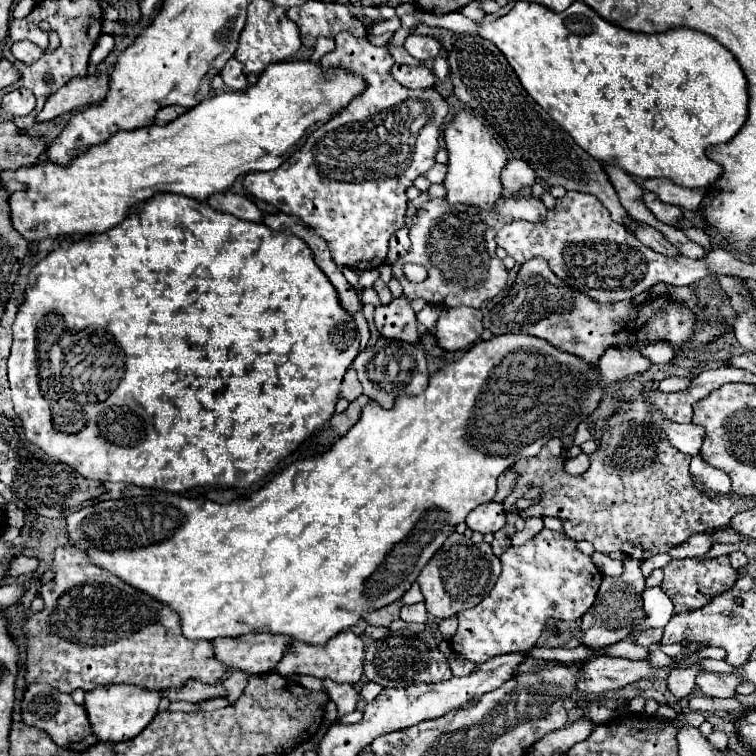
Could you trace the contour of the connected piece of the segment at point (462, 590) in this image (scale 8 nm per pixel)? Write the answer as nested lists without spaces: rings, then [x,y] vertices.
[[[452,533],[444,545],[434,553],[430,563],[422,569],[418,583],[424,593],[426,609],[438,617],[454,617],[460,611],[476,607],[494,587],[496,579],[500,577],[500,559],[492,553],[492,547],[488,543],[474,545],[468,537]]]

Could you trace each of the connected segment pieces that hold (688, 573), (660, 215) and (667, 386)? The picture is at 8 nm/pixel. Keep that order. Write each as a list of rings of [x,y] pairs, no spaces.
[[[728,555],[716,557],[716,559],[678,559],[672,561],[664,567],[664,581],[662,581],[662,591],[672,599],[674,603],[674,613],[684,613],[684,611],[694,611],[704,607],[714,595],[720,595],[728,591],[738,579],[738,573],[730,567]]]
[[[644,191],[644,203],[646,203],[646,207],[654,213],[656,219],[660,219],[662,223],[670,223],[670,225],[680,229],[680,221],[682,221],[682,211],[680,211],[680,207],[662,203],[662,201],[660,201],[654,193],[650,193],[650,191]]]
[[[668,377],[668,379],[660,381],[660,385],[658,385],[658,389],[666,391],[666,393],[676,393],[676,391],[682,391],[688,387],[690,387],[690,379],[682,379],[682,377]]]

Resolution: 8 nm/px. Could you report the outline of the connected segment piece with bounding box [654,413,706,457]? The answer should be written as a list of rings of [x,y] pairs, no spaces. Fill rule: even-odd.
[[[656,413],[654,415],[654,425],[660,427],[668,441],[680,449],[682,453],[686,455],[700,455],[700,447],[702,447],[702,441],[706,437],[706,431],[702,431],[702,427],[694,425],[694,423],[688,423],[688,425],[680,425],[680,423],[670,423],[664,419],[664,415]]]

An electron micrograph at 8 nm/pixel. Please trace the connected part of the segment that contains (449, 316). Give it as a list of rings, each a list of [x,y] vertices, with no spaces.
[[[444,307],[434,327],[438,347],[444,351],[462,351],[480,341],[482,313],[472,307]]]

